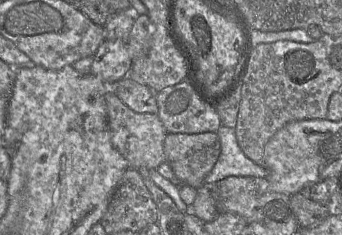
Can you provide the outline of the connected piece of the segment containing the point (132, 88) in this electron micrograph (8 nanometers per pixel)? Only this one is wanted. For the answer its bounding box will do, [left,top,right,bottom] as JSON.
[110,77,158,113]

